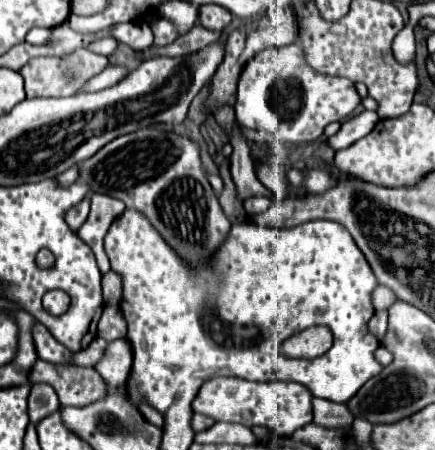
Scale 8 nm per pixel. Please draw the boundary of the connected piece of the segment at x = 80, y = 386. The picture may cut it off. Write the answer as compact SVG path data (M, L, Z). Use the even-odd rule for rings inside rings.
M38 360L32 368L30 382L46 382L54 386L62 406L88 406L108 394L108 384L96 368L56 366Z

